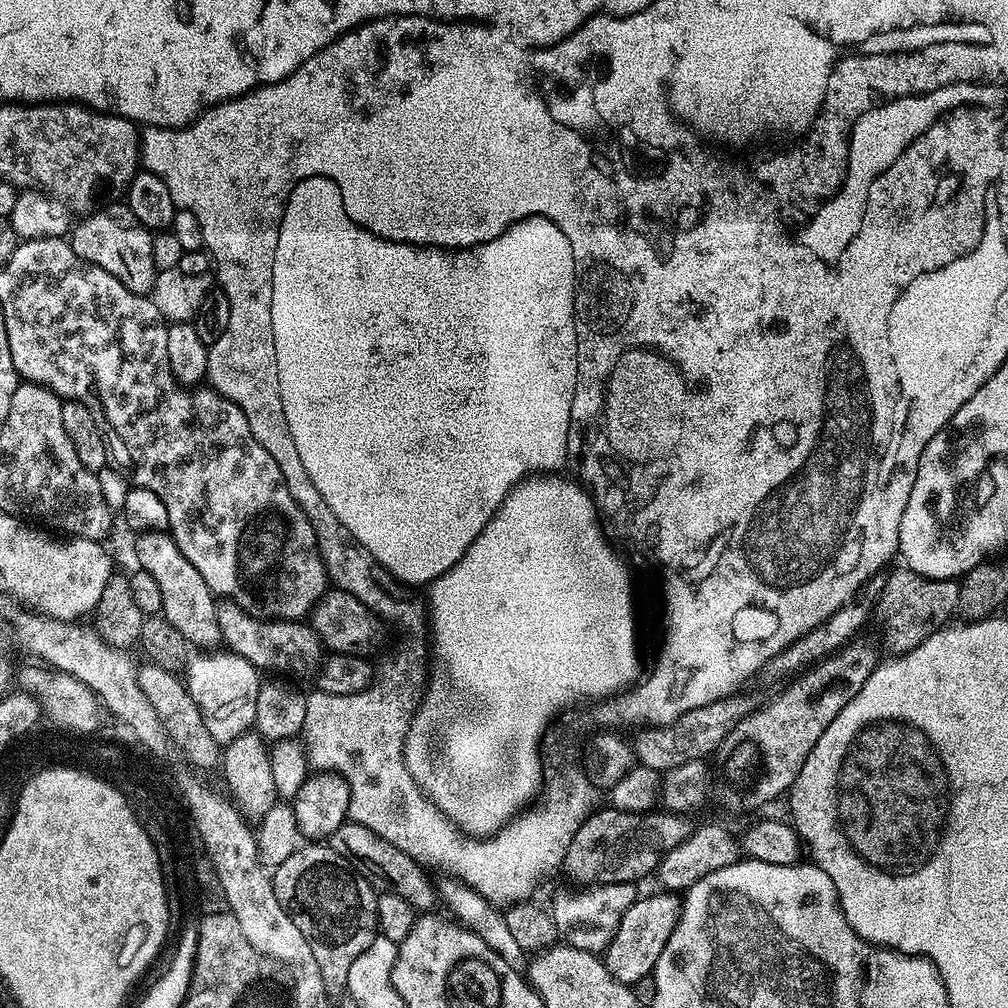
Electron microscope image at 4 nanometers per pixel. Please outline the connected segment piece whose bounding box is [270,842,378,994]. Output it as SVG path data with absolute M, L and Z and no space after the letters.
M308 842L296 848L294 854L286 858L286 862L275 865L270 879L282 910L290 914L294 926L302 930L302 938L310 942L310 950L318 961L318 970L322 970L322 980L326 982L329 993L343 993L348 986L354 958L358 958L358 954L362 954L362 950L366 950L366 946L370 946L370 942L374 942L378 935L377 889L368 884L366 878L358 875L343 858L334 854L334 850L324 842Z

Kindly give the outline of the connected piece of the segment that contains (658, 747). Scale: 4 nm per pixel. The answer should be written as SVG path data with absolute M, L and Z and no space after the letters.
M709 702L698 710L682 714L669 724L656 722L651 726L640 726L644 728L638 729L636 737L630 740L632 751L635 752L635 763L663 774L686 762L707 761L734 723L734 715L726 705L724 702Z

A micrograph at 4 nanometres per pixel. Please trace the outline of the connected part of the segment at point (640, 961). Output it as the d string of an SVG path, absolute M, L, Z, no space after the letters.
M656 890L653 896L641 895L630 906L630 910L622 914L622 922L618 922L614 938L602 953L604 966L615 980L634 986L655 973L658 958L662 950L666 950L666 942L680 917L681 903L681 897L677 893Z

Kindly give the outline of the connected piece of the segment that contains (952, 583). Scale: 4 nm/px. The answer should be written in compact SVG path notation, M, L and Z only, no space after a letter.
M907 566L899 567L887 573L879 603L888 619L888 644L896 654L911 652L920 644L929 643L953 619L951 616L957 615L962 587L959 579L931 580Z

